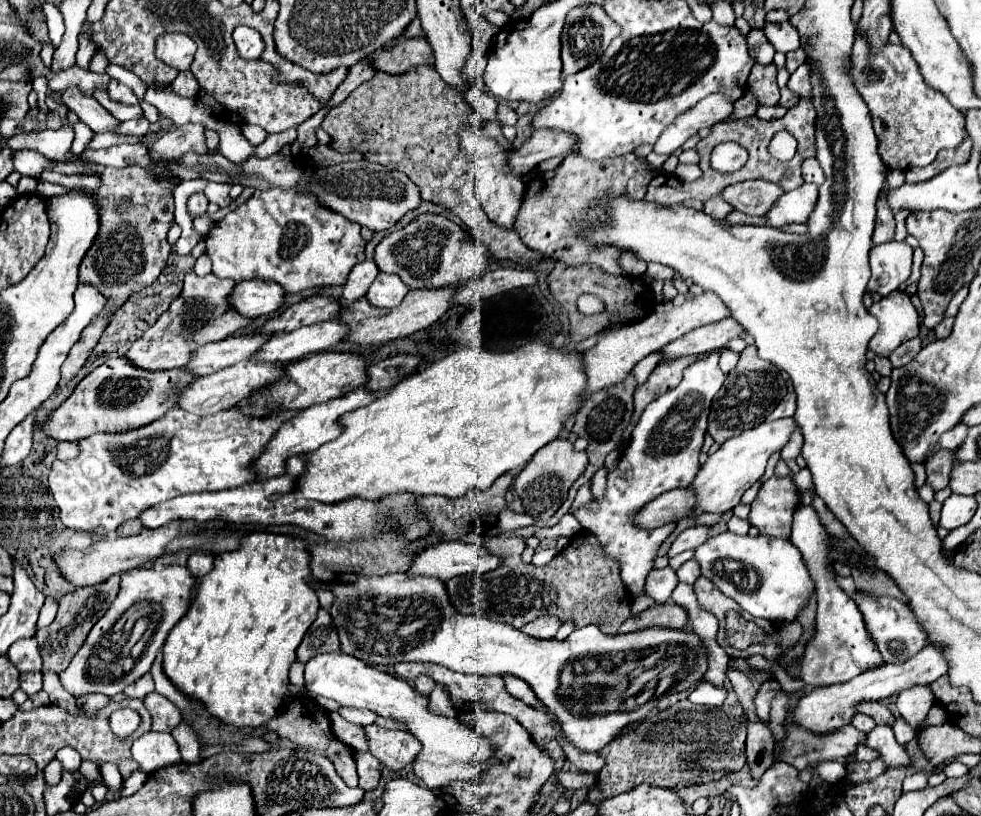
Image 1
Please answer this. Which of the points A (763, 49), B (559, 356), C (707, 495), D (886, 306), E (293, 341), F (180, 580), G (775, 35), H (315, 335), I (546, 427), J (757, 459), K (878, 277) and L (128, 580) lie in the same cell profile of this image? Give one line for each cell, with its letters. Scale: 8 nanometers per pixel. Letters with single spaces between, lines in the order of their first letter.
A
B I
C J
D
E H
F L
G
K

